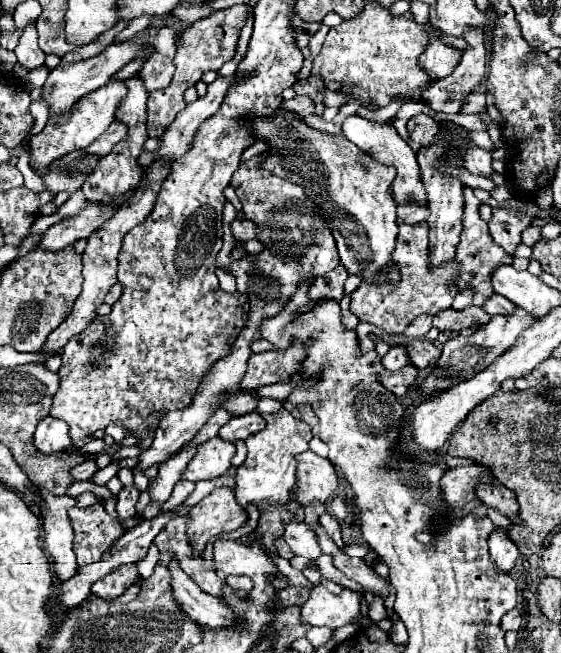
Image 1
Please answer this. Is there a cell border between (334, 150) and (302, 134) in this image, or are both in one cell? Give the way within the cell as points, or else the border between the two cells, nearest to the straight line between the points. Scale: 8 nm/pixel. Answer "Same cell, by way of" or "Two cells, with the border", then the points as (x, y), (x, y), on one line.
Same cell, by way of (320, 139)

